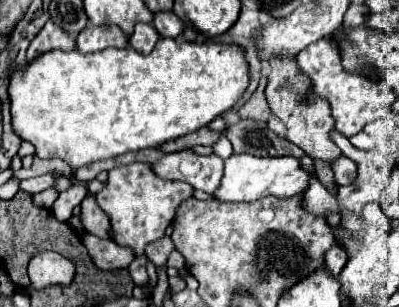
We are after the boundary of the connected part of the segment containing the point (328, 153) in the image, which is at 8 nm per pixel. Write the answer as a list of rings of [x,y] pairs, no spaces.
[[[289,58],[271,60],[271,74],[269,74],[269,84],[265,88],[265,94],[267,94],[271,112],[287,126],[289,142],[299,146],[309,158],[323,160],[327,164],[333,164],[341,156],[341,150],[337,148],[337,144],[333,144],[329,136],[329,132],[335,126],[329,102],[309,92],[309,80],[297,72],[295,60],[289,60]]]

